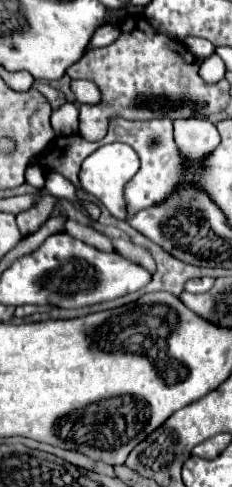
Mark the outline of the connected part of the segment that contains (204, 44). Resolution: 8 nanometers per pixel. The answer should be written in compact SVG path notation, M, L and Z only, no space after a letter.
M188 37L184 43L188 51L190 51L192 55L196 55L196 57L208 58L214 53L214 45L206 39L200 37Z

